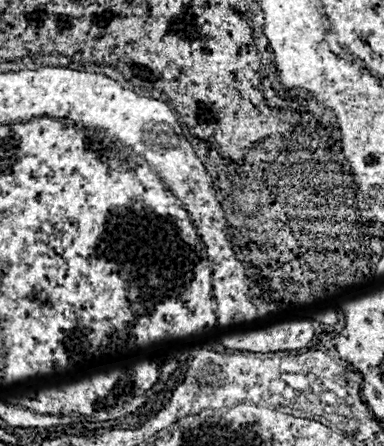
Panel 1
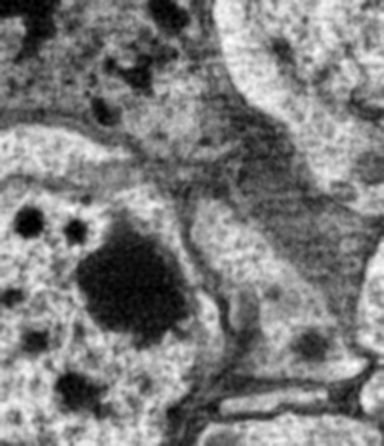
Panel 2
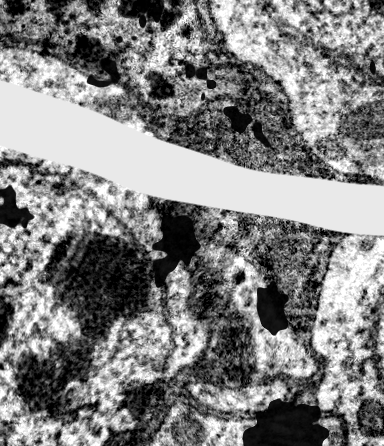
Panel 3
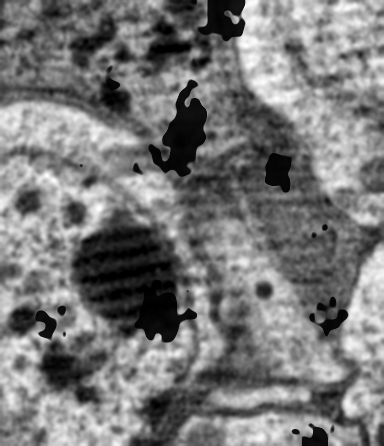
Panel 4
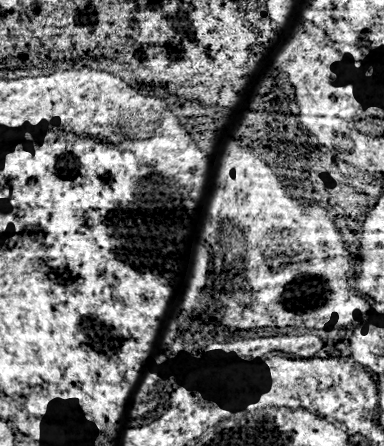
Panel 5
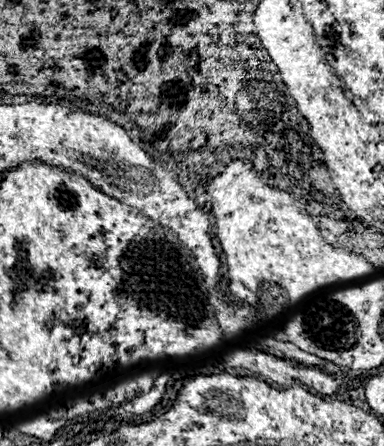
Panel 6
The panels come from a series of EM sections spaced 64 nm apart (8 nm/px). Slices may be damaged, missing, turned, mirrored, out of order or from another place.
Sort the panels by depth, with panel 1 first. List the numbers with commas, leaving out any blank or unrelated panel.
1, 3, 4, 2, 5, 6

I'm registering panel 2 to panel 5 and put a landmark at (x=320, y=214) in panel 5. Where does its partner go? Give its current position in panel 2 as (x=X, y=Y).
(x=324, y=265)

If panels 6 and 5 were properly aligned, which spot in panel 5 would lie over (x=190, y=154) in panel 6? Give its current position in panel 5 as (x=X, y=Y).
(x=189, y=105)

